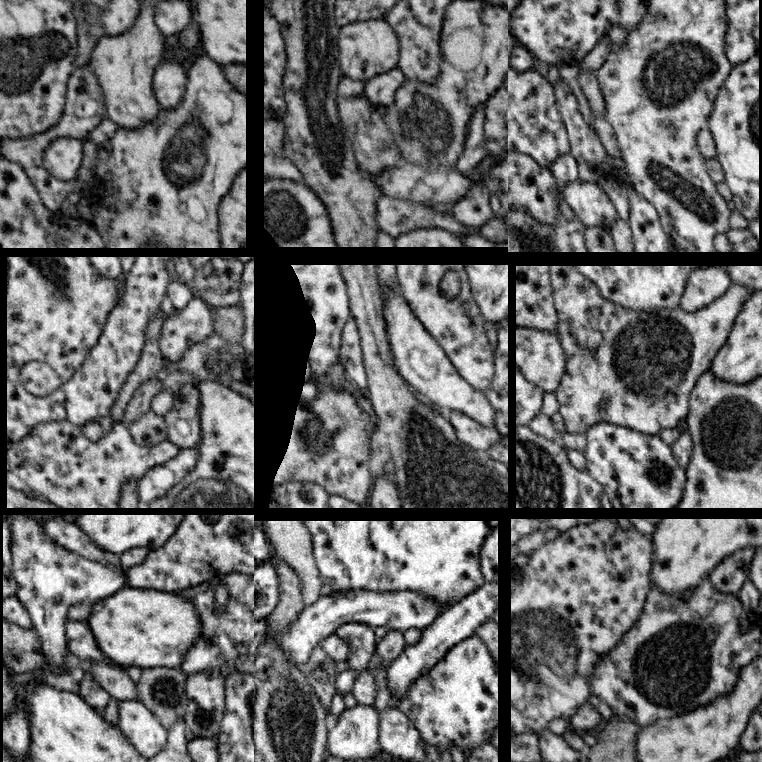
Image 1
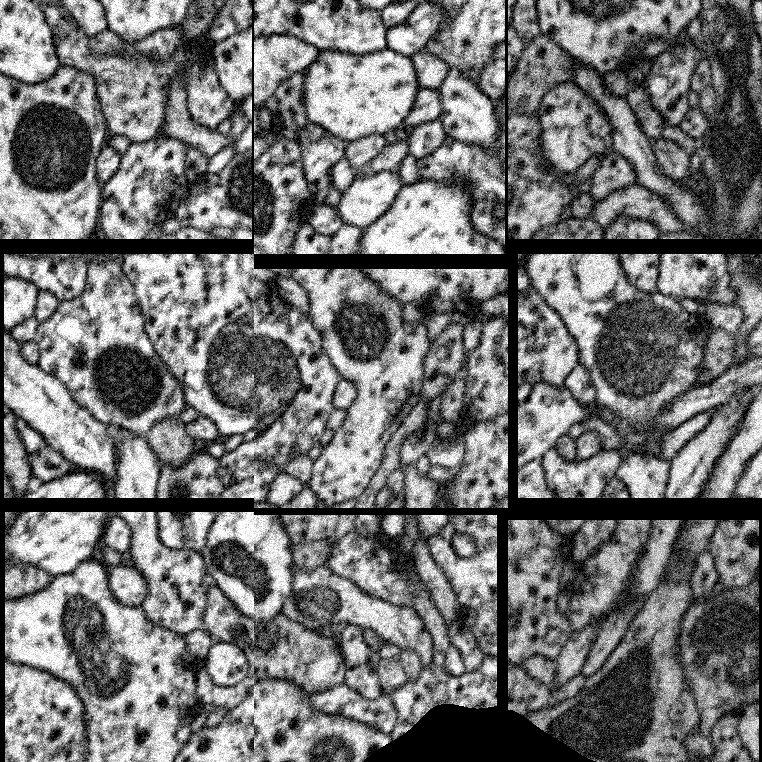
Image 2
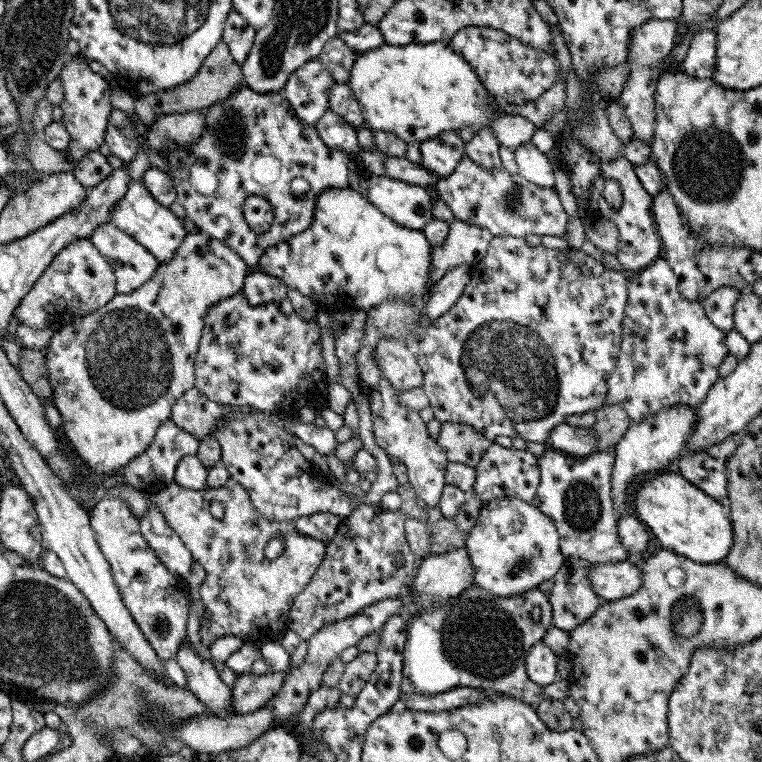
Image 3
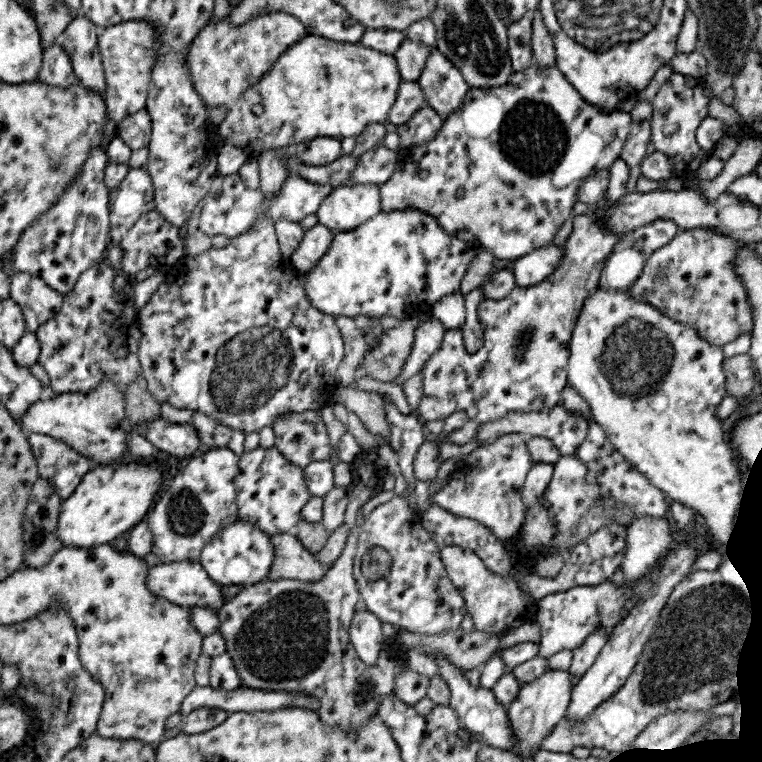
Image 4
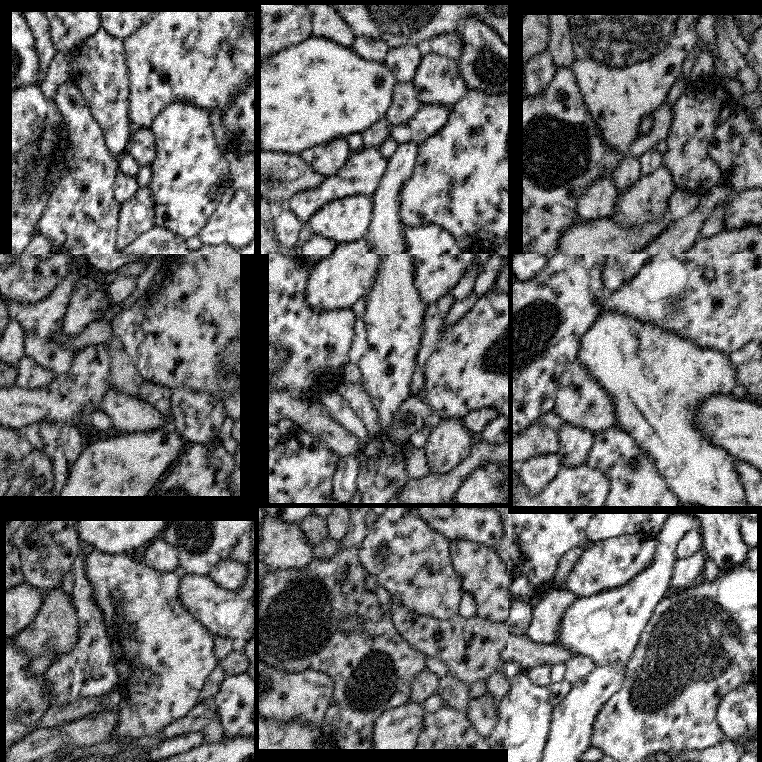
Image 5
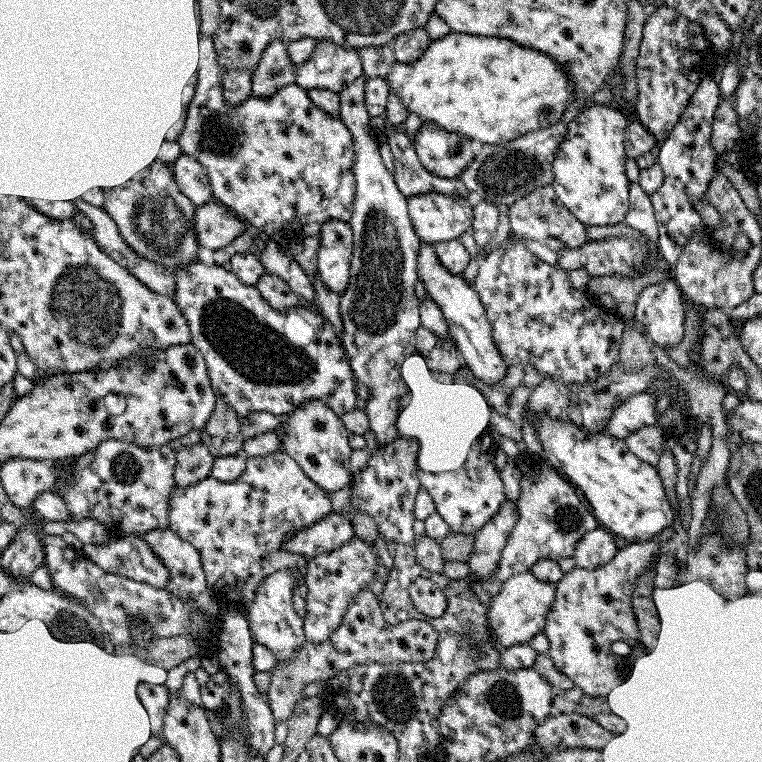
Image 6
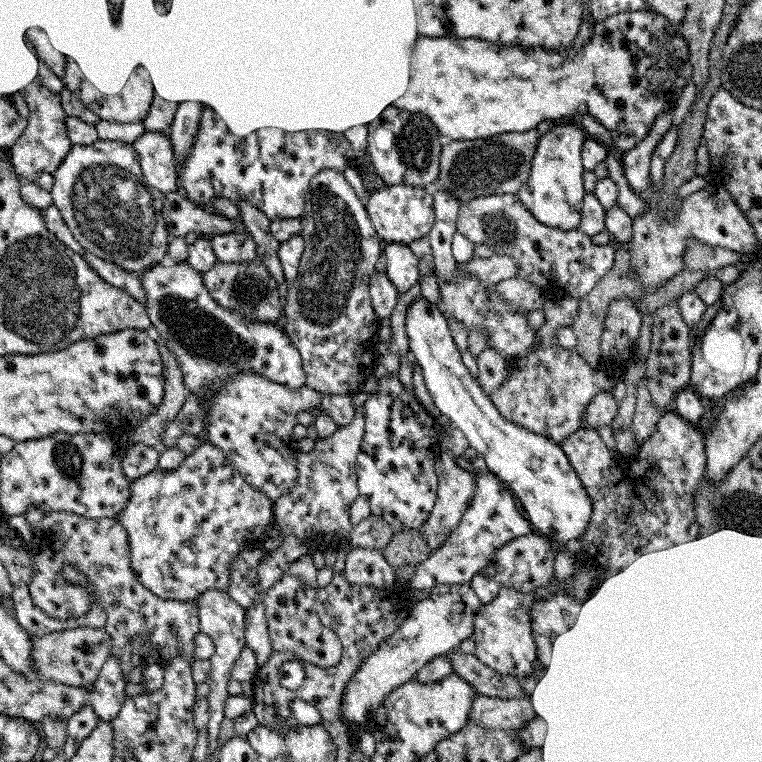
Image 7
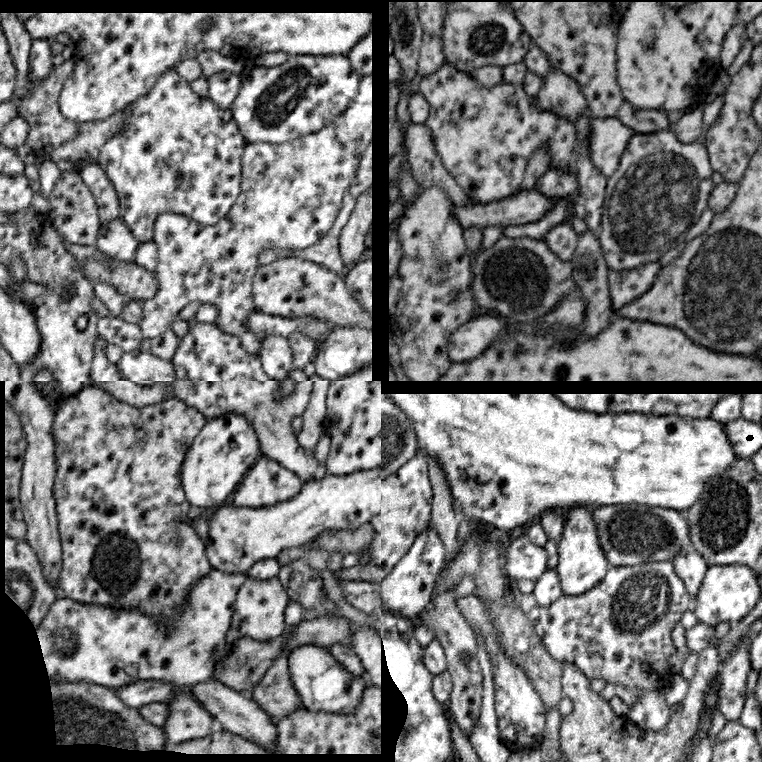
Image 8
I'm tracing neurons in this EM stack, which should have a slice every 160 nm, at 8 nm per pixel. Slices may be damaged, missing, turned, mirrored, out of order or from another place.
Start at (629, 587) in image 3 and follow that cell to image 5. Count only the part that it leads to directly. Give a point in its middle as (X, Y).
(230, 613)

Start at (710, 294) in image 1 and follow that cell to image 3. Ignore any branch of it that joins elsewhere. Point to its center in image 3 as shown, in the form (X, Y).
(652, 42)

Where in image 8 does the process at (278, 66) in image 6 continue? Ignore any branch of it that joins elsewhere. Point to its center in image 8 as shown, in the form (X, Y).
(561, 93)

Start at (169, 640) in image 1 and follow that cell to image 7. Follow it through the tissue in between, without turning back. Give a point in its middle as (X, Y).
(635, 65)

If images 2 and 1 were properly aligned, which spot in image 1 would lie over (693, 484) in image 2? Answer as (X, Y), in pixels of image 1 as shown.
(374, 281)

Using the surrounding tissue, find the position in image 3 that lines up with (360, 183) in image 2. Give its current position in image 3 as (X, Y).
(397, 183)

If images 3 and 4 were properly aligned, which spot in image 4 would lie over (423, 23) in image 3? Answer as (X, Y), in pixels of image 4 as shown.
(338, 23)

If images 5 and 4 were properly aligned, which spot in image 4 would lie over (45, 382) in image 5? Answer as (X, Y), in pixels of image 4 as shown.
(60, 394)

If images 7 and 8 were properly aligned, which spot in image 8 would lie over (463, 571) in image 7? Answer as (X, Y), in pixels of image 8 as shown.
(293, 543)

